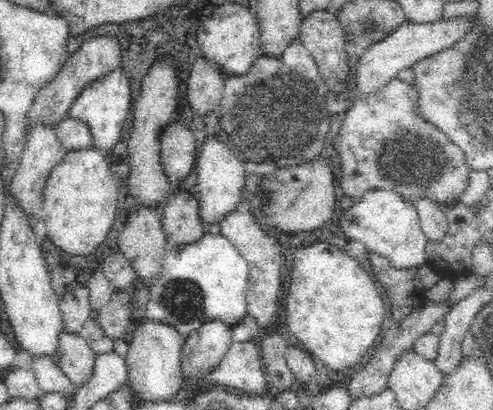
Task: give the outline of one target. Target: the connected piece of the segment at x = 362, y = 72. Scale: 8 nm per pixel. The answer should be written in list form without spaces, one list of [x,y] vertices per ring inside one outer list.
[[[452,16],[447,20],[426,24],[416,24],[412,21],[401,23],[396,30],[380,42],[369,46],[362,54],[356,64],[355,71],[355,91],[357,96],[362,94],[372,94],[372,92],[382,88],[388,80],[396,78],[399,70],[411,68],[411,66],[422,59],[433,54],[442,52],[458,42],[473,26],[477,25],[477,16],[470,18],[464,16]]]

